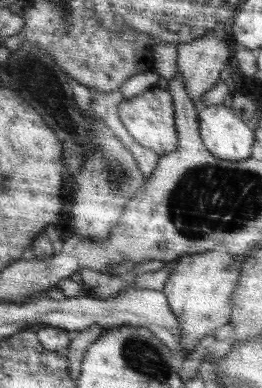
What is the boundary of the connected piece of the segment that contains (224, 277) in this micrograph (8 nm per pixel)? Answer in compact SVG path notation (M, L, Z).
M218 247L210 252L182 256L176 261L176 268L170 273L162 292L179 320L183 332L181 345L184 356L199 344L203 336L214 334L217 328L229 323L230 300L236 291L241 273L239 260L235 256L230 256L226 248Z

